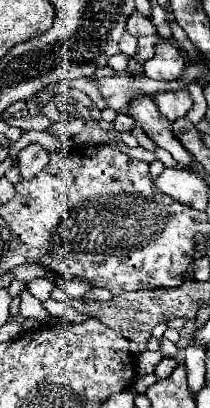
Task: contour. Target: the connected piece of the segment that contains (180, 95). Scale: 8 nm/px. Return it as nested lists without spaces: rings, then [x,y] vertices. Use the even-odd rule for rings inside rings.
[[[187,89],[157,93],[153,99],[155,99],[157,107],[161,109],[163,117],[167,117],[169,121],[185,117],[187,111],[193,107],[193,99],[191,99],[191,93]]]

